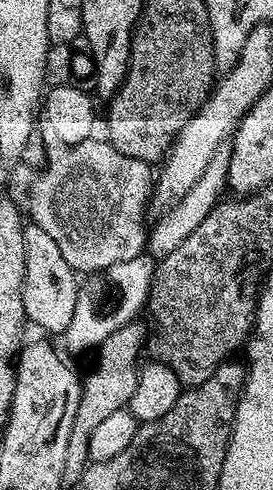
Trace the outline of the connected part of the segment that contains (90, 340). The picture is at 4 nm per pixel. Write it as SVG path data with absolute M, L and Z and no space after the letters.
M144 254L137 258L131 258L128 262L115 263L107 270L107 276L118 294L115 308L106 316L102 316L99 312L94 294L87 288L80 289L72 321L69 322L69 326L61 336L61 340L65 342L66 350L71 355L79 356L87 351L87 353L94 351L115 330L132 323L138 317L136 315L140 310L142 313L149 298L149 290L156 268L156 261L149 256L149 254Z

